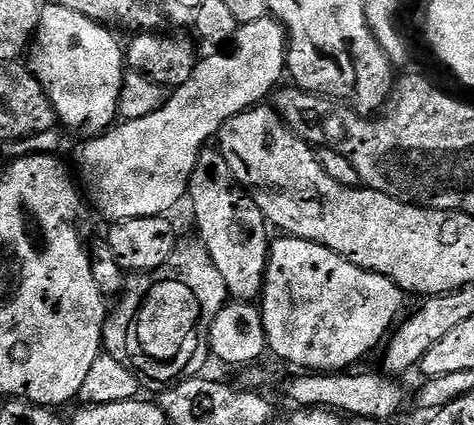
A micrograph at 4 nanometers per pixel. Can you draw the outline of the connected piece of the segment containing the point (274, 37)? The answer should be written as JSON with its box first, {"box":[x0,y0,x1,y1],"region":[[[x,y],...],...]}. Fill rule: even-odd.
{"box":[81,16,288,222],"region":[[[266,16],[250,20],[243,28],[241,25],[235,31],[234,39],[223,47],[226,48],[223,52],[214,52],[203,60],[201,57],[194,65],[194,73],[175,87],[178,89],[169,93],[169,100],[162,108],[146,117],[119,123],[90,138],[86,144],[86,153],[82,156],[81,180],[89,203],[91,200],[98,207],[99,214],[107,216],[110,222],[166,216],[169,208],[176,207],[181,200],[183,203],[198,156],[209,145],[206,143],[209,140],[211,143],[232,117],[247,108],[261,105],[265,101],[262,99],[266,95],[269,97],[279,87],[278,79],[286,72],[287,47],[288,33],[279,21],[277,24]]]}

